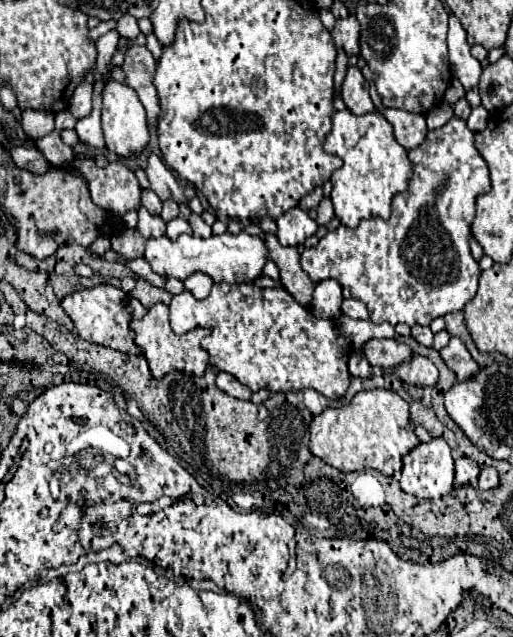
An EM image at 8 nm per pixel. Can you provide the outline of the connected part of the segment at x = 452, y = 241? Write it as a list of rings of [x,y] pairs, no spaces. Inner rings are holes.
[[[453,117],[441,129],[429,131],[425,141],[409,151],[409,161],[413,165],[413,175],[405,191],[397,193],[391,203],[391,216],[387,221],[375,217],[363,221],[357,229],[339,225],[335,231],[327,233],[317,247],[305,249],[301,253],[301,267],[313,283],[323,279],[337,279],[351,295],[363,301],[369,309],[369,319],[373,323],[407,323],[429,325],[435,317],[461,311],[465,303],[475,297],[479,281],[479,263],[473,259],[469,249],[471,223],[475,217],[475,199],[491,191],[489,169],[479,151],[473,145],[473,133],[467,129],[465,121]]]

